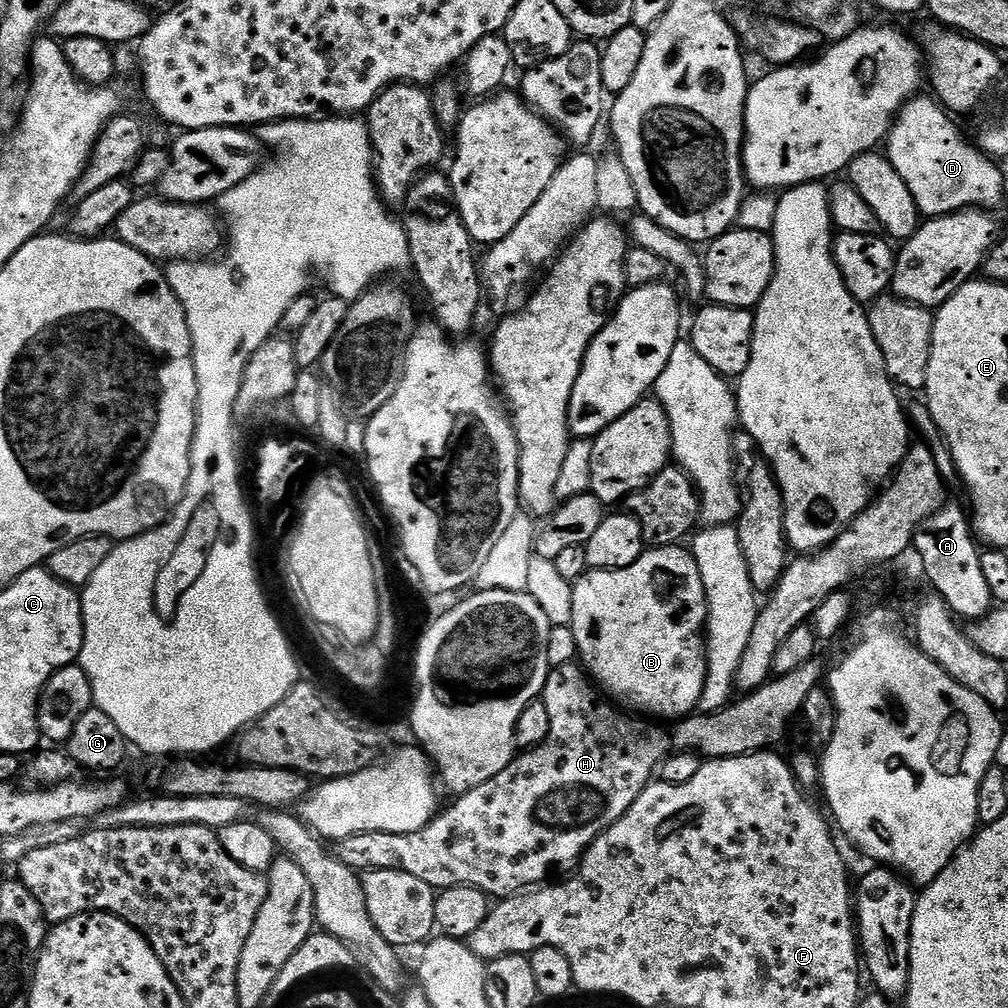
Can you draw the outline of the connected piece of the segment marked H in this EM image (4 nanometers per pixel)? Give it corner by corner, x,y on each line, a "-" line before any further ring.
579,663
563,664
561,668
551,669
546,678
546,686
542,693
546,710
550,710
550,734
547,740
543,740
536,748
521,751
519,755
508,763
506,770
502,770
494,778
482,782
482,786
457,795
453,799
456,801
445,812
444,809
437,811
435,818
426,826
422,826
422,830
411,832
410,834
386,834
385,832
358,834
357,836
351,836
339,841
335,845
334,854
357,874
373,872
374,870
402,870
406,874
414,874
414,878
422,878
422,882
426,882
431,888
437,890
466,886
467,888
482,890
490,898
515,896
525,890
532,890
537,886
543,885
549,878
556,878
561,874
571,873
579,865
587,848
605,830
610,826
614,826
614,822
618,822
618,818
622,818
622,814
626,814
626,810
630,810
630,806
634,806
634,798
638,798
638,794
642,794
642,790
653,779
654,770
659,769
660,762
667,755
670,746
669,733
665,729
663,732
660,729
663,727
659,723
653,722
648,718
637,718
635,715
613,706
607,699
604,699
605,701
599,700
596,697
595,691
597,692
597,689
594,687
593,681
589,679

